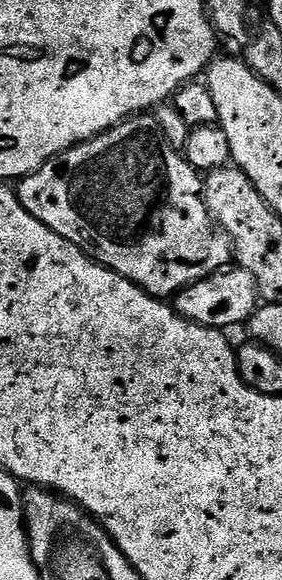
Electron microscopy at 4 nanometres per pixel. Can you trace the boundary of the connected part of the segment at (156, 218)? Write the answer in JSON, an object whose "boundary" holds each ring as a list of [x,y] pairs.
{"boundary":[[[151,115],[129,117],[112,129],[106,129],[105,132],[98,133],[96,137],[91,137],[89,140],[81,142],[80,145],[74,145],[73,148],[66,149],[65,152],[59,153],[55,157],[50,157],[37,172],[30,173],[28,177],[24,177],[18,182],[17,192],[19,202],[23,204],[25,211],[29,211],[29,215],[33,215],[33,219],[45,223],[45,227],[49,227],[57,235],[61,235],[66,241],[76,245],[82,253],[92,257],[99,265],[129,279],[153,297],[174,298],[175,294],[180,293],[187,285],[192,285],[194,281],[200,281],[228,268],[233,261],[231,239],[209,216],[207,204],[203,201],[203,177],[183,158],[180,150],[167,145],[161,135],[161,127]]]}

